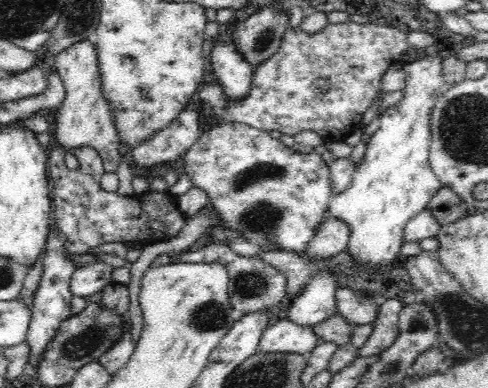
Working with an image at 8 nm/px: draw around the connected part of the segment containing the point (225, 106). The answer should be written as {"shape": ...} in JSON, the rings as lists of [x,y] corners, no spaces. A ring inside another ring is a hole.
{"shape":[[[374,22],[328,23],[323,31],[312,34],[288,24],[279,49],[254,68],[250,90],[243,99],[231,102],[216,79],[204,84],[195,96],[211,105],[220,122],[235,121],[292,136],[313,131],[324,137],[327,145],[342,146],[380,92],[385,71],[410,47],[407,35],[398,27]]]}

